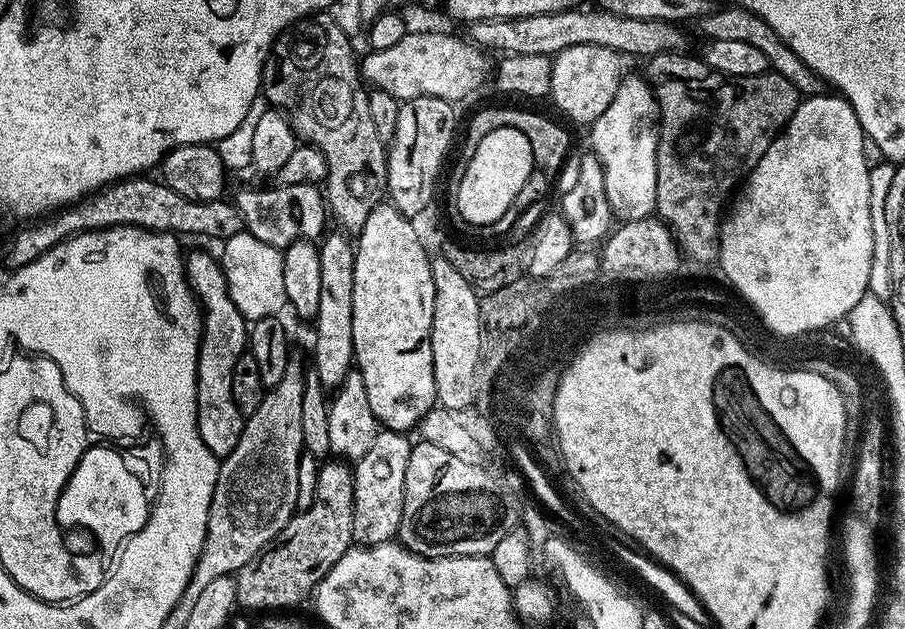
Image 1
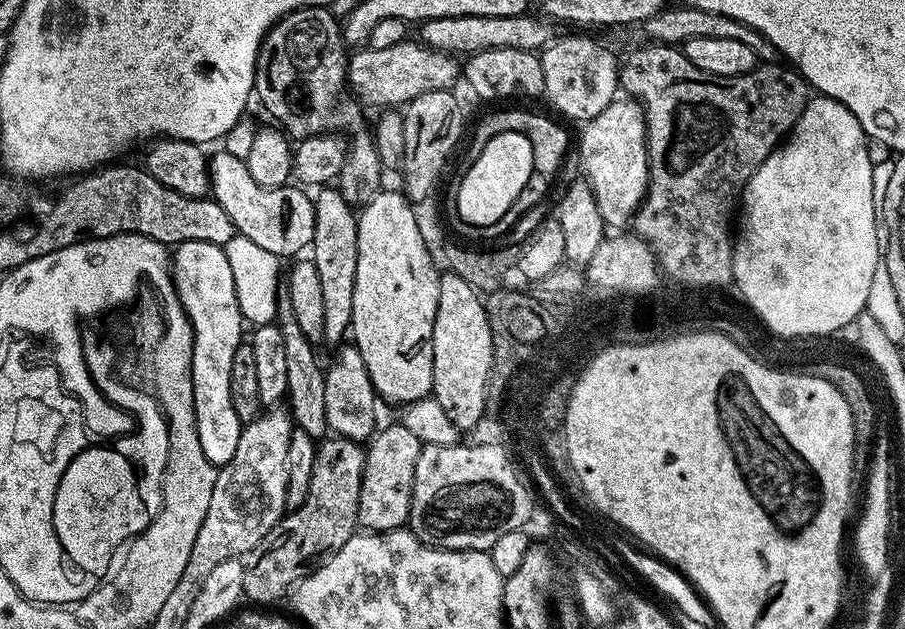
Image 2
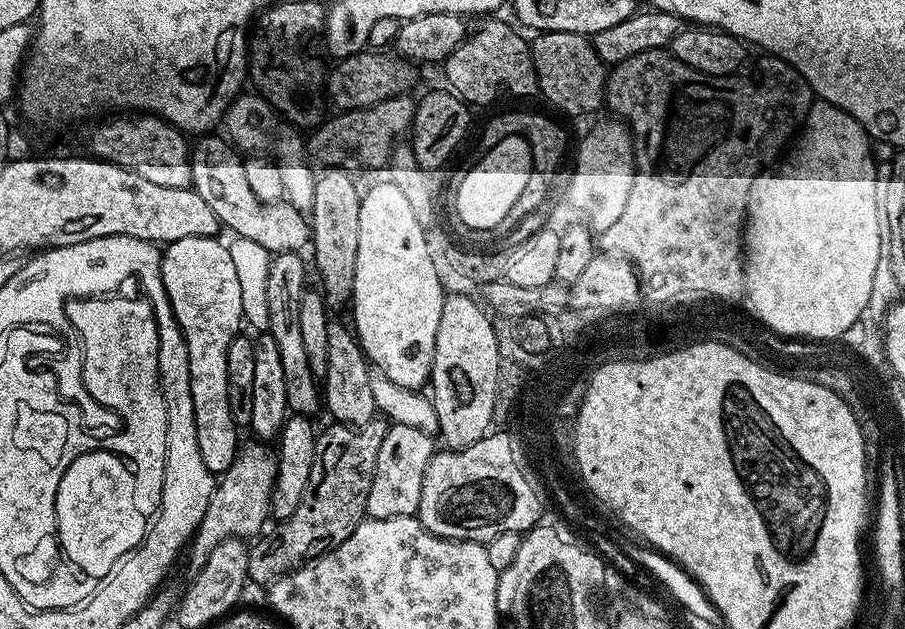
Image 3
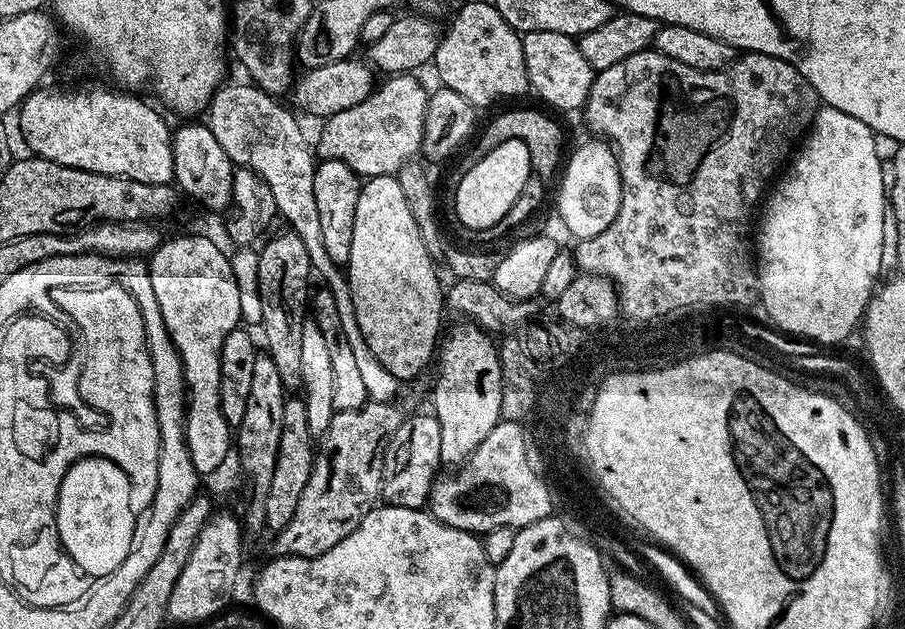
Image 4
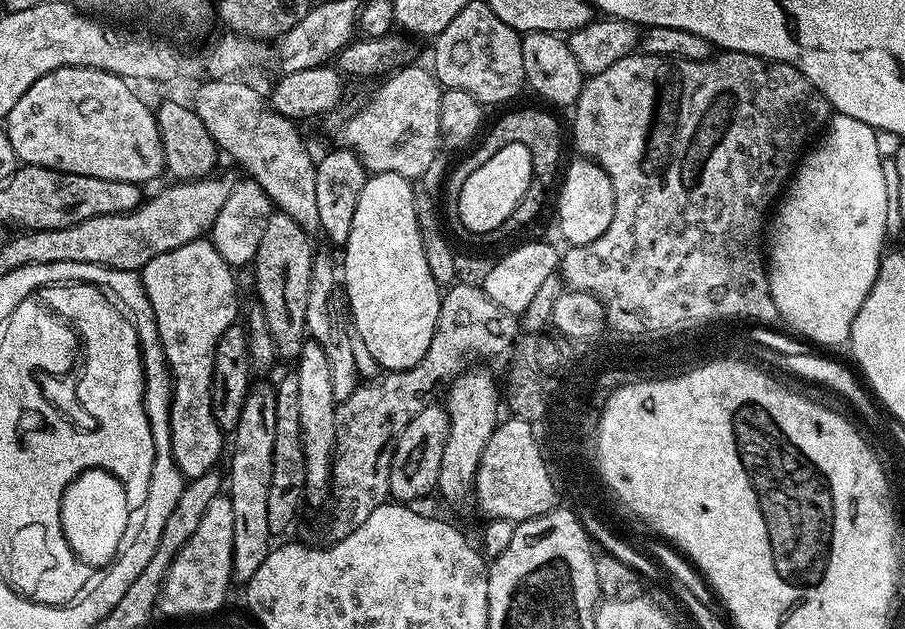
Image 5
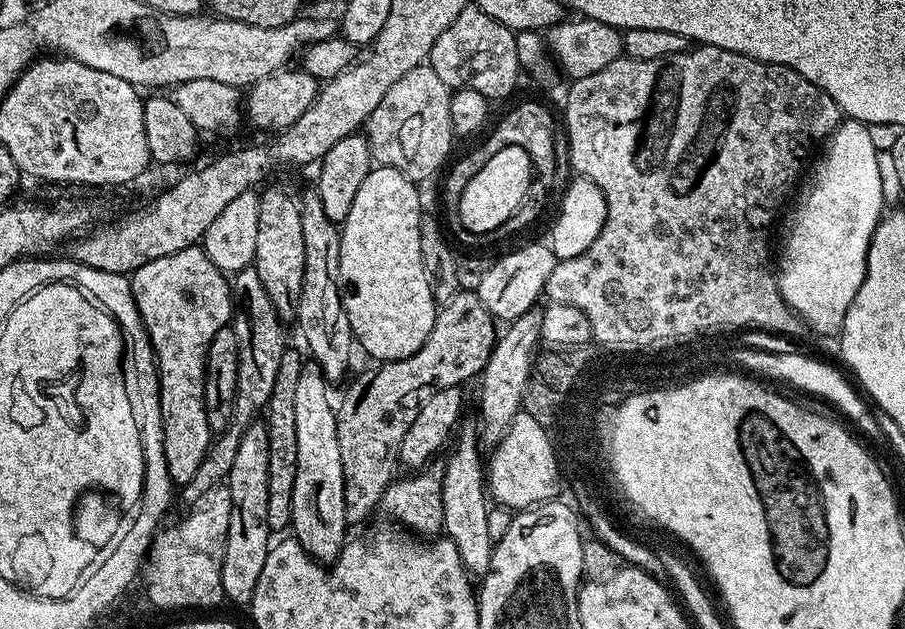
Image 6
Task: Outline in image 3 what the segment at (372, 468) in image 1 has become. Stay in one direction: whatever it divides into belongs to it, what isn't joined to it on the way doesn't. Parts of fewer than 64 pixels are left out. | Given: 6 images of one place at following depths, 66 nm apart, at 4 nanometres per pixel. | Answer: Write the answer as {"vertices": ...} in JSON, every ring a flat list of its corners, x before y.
{"vertices":[[393,423,378,446,378,462,374,462,374,474,370,482,370,494,366,498,367,515,373,520,416,516,422,498,422,478,430,462,434,445,433,437,415,429]]}

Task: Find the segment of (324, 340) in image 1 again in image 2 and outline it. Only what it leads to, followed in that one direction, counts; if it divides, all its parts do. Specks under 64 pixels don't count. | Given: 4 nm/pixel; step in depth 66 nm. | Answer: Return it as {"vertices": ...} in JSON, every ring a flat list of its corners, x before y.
{"vertices":[[324,186,317,192,320,193,315,193,314,196,314,238,310,245,310,259,318,270,322,299,326,305,324,338,329,345,332,343,332,346,336,346,349,335,352,326,354,282,358,274,358,226,356,225,358,216,353,205,348,204,346,198,342,198,339,187]]}

